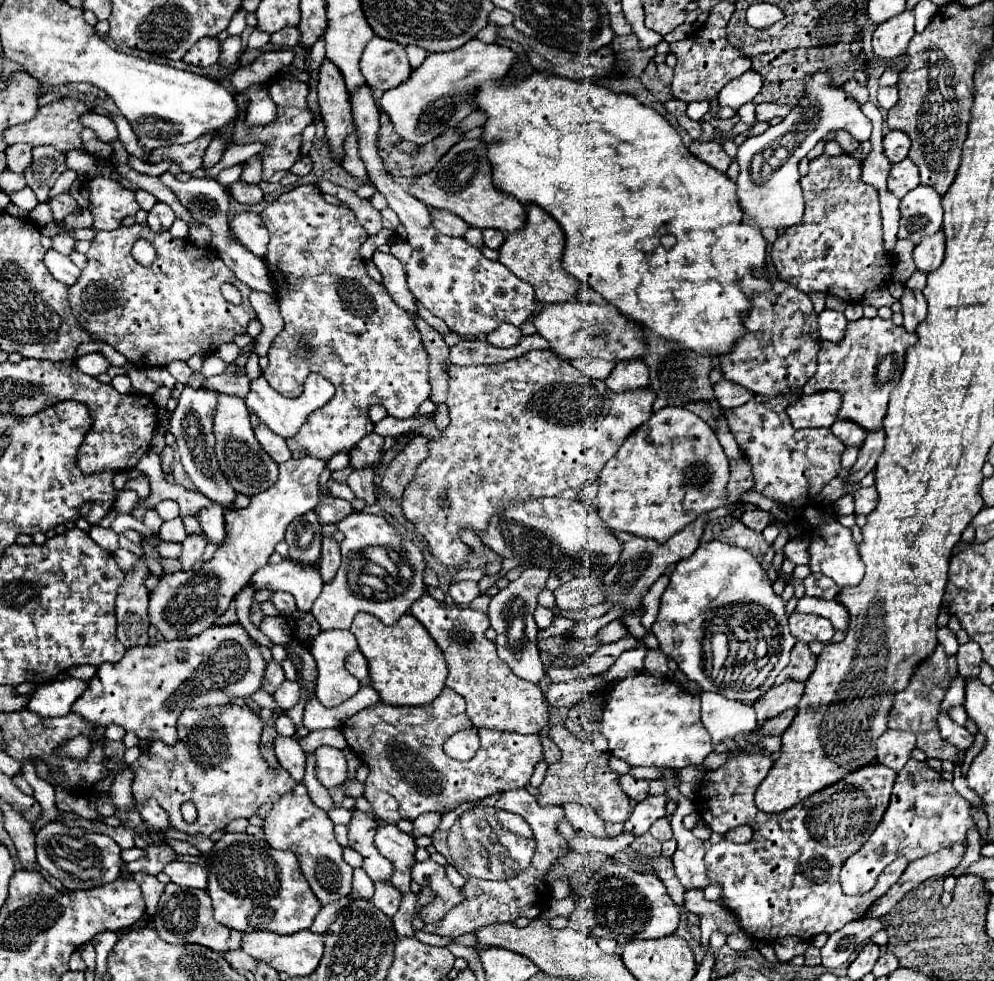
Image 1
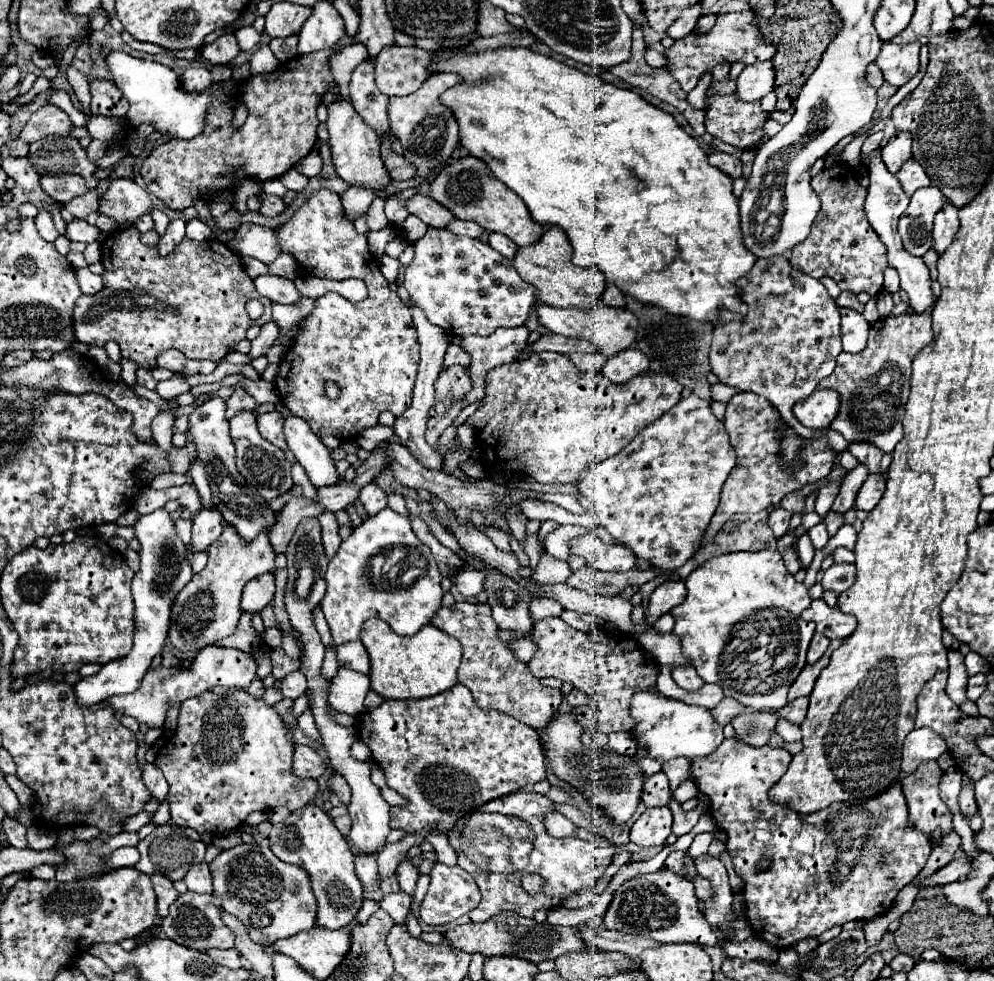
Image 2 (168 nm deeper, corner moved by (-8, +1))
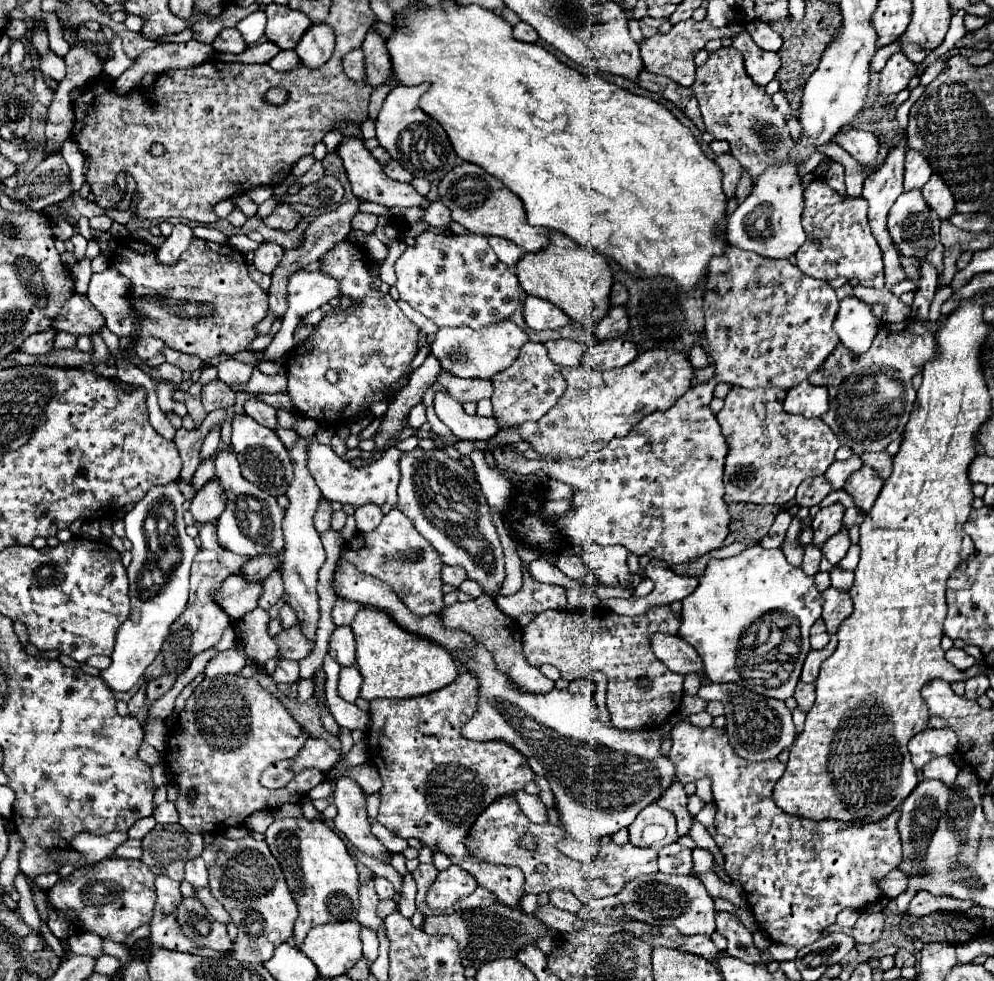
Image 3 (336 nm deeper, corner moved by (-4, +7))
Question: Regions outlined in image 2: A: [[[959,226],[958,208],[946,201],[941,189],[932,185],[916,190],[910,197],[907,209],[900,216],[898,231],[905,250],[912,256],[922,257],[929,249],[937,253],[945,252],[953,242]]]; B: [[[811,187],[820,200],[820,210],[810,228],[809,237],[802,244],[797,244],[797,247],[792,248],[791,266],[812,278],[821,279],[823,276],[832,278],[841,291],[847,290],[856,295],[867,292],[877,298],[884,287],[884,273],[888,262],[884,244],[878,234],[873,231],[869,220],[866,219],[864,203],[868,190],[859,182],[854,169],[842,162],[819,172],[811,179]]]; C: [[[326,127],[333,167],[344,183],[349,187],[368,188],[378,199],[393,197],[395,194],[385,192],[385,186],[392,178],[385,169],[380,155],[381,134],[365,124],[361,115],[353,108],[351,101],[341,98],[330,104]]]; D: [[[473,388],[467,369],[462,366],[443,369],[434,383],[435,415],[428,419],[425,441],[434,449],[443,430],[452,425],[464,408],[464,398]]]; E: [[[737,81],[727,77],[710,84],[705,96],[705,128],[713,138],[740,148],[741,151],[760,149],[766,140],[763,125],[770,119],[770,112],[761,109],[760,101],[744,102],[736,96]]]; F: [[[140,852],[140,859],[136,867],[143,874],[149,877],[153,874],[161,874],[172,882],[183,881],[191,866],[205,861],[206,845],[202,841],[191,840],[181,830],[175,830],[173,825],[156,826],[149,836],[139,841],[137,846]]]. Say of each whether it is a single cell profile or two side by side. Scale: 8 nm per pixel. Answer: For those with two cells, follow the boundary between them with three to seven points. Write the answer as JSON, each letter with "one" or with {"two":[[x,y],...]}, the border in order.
{"A":{"two":[[946,201],[933,219],[931,231],[933,238],[932,248]]},"B":"one","C":"one","D":"one","E":"one","F":"one"}

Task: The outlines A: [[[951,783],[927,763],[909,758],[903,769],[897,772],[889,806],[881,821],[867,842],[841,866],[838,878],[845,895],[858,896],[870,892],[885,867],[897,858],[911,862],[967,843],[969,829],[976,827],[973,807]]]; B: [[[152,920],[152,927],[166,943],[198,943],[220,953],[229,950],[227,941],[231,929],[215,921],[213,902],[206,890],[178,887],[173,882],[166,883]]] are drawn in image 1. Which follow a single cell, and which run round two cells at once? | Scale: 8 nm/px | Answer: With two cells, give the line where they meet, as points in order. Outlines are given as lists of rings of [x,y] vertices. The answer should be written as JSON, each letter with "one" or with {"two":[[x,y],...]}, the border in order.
{"A":"one","B":"one"}

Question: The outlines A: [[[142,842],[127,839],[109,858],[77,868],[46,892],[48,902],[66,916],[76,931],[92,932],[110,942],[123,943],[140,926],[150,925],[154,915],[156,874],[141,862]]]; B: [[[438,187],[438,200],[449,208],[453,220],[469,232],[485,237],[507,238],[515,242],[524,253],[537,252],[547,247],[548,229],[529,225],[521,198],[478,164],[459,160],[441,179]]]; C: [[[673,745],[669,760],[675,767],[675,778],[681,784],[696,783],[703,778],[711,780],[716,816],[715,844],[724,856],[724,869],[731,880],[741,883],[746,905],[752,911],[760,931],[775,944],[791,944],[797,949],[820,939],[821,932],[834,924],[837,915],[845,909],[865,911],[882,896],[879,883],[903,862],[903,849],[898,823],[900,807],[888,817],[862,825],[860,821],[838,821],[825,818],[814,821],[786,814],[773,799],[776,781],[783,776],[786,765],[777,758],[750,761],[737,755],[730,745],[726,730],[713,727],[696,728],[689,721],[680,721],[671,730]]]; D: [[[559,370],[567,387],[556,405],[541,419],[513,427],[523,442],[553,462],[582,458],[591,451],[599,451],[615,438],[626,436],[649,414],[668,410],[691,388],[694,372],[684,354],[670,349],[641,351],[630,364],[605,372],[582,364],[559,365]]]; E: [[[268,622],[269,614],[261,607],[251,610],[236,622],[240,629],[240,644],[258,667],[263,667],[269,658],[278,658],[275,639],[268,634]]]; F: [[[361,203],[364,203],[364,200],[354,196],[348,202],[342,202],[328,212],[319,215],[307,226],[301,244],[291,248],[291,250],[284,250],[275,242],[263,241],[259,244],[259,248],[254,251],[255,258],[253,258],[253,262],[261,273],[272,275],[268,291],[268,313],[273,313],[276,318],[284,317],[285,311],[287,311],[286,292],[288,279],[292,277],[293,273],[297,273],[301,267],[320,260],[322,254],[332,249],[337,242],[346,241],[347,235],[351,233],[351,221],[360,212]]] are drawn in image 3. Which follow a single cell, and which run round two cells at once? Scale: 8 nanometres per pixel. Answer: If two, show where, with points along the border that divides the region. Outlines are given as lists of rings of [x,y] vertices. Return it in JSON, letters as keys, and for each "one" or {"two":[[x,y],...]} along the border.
{"A":{"two":[[110,857],[125,859],[139,859]]},"B":"one","C":"one","D":"one","E":"one","F":{"two":[[284,250],[278,262],[272,274]]}}

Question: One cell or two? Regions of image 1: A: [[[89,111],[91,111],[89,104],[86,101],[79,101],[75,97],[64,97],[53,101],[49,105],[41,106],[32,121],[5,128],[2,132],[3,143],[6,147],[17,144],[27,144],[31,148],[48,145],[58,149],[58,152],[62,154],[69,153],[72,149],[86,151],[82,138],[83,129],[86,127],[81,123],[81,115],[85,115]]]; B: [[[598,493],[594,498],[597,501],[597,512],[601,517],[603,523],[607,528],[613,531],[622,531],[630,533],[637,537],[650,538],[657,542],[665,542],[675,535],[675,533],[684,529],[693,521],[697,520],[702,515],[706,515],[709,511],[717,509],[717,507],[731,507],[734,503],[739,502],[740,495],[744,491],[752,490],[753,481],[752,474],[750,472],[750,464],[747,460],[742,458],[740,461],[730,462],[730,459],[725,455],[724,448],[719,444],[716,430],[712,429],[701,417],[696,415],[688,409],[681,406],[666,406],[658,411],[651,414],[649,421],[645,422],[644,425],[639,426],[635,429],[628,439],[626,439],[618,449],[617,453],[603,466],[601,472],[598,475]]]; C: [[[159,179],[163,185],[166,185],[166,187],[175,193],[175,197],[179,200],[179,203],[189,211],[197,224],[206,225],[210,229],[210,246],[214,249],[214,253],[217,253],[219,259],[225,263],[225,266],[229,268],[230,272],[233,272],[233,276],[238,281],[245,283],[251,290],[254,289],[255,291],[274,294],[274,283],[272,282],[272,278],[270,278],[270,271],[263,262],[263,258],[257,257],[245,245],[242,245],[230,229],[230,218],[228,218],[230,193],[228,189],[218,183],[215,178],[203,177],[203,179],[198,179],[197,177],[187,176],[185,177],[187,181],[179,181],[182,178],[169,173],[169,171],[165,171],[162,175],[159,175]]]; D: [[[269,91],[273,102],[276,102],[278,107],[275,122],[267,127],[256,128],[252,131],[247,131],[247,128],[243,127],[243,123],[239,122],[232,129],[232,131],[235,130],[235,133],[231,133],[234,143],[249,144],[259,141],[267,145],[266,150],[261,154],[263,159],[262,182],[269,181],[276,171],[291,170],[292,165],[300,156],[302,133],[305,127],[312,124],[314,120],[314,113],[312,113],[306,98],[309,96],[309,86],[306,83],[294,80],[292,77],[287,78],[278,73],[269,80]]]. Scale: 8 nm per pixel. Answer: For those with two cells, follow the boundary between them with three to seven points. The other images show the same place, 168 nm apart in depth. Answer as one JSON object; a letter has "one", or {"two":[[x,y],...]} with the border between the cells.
{"A":"one","B":{"two":[[730,462],[726,492],[727,497],[734,502]]},"C":"one","D":"one"}

